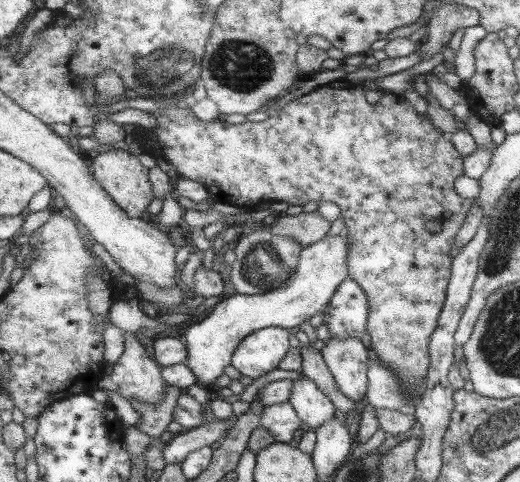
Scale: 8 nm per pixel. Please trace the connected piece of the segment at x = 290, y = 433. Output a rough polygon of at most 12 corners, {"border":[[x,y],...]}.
{"border":[[290,401],[265,407],[260,426],[276,442],[299,437],[303,422]]}

